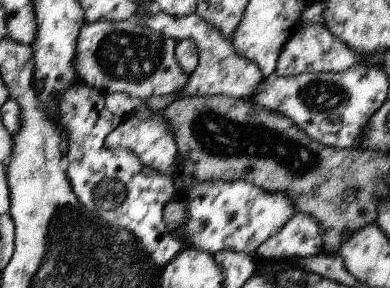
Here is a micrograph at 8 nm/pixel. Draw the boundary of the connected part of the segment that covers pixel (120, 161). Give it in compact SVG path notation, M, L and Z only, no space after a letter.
M83 82L72 84L71 88L61 95L56 112L69 140L69 148L64 156L68 157L69 166L66 174L70 178L75 196L84 206L87 204L87 208L101 220L130 232L146 252L152 266L164 268L178 252L186 248L186 242L180 236L176 236L163 220L165 207L170 200L179 196L177 180L145 166L132 150L105 147L105 139L121 124L123 117L111 114L106 109L105 97L94 88L88 87Z

